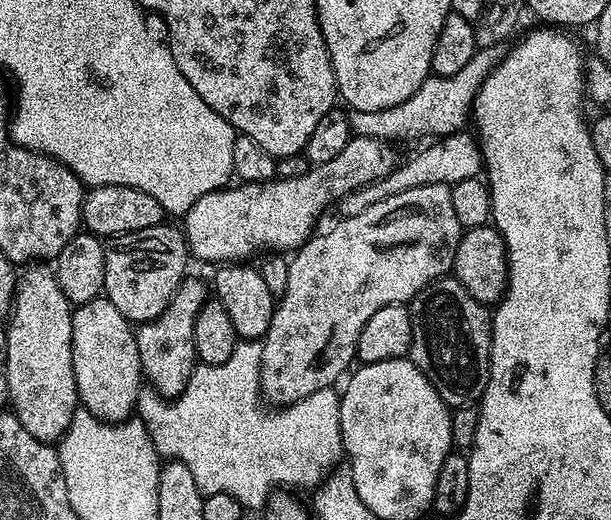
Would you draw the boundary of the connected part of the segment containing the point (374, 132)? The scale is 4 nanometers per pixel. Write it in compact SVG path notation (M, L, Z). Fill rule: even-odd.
M503 45L477 49L476 55L462 68L462 72L454 72L454 76L438 78L429 76L426 81L410 96L410 100L402 100L402 104L394 104L394 108L378 108L378 112L362 112L352 110L348 114L348 127L358 138L380 138L389 144L395 138L424 138L435 140L445 138L448 134L459 134L469 125L472 116L472 105L482 88L482 84L490 76L492 70L504 58Z

